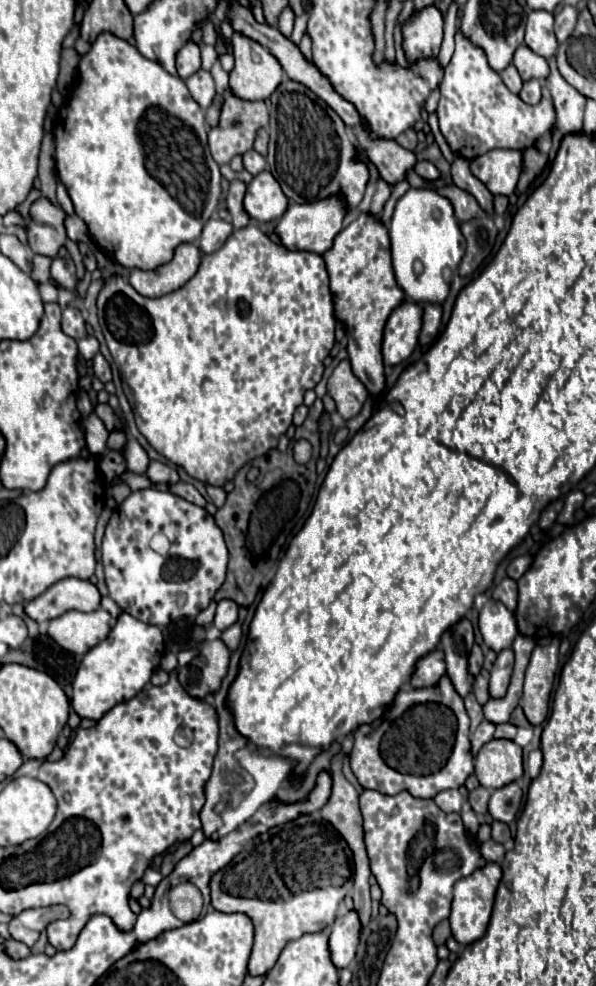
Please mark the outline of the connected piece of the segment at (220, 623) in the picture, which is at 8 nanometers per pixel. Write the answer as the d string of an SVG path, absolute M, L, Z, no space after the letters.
M229 599L219 601L219 603L217 603L217 613L215 613L215 627L217 627L219 631L231 627L231 625L237 621L237 611L239 611L237 603L233 603L233 601L229 601Z

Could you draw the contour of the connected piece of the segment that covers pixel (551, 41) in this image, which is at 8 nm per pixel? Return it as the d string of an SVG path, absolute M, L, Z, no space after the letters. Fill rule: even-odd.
M549 11L529 13L527 29L525 29L525 45L545 59L555 55L557 39L553 33L553 15Z

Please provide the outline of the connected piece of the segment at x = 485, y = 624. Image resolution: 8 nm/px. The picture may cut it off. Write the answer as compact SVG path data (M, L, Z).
M489 599L479 611L479 631L487 647L495 653L511 647L517 631L515 615L503 607L503 603Z

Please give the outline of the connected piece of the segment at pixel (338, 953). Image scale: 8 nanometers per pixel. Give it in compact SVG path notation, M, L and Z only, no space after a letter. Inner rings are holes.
M349 911L343 917L337 917L331 933L329 933L329 947L331 947L331 961L337 969L347 967L355 959L355 951L359 945L361 935L361 919L357 911Z

